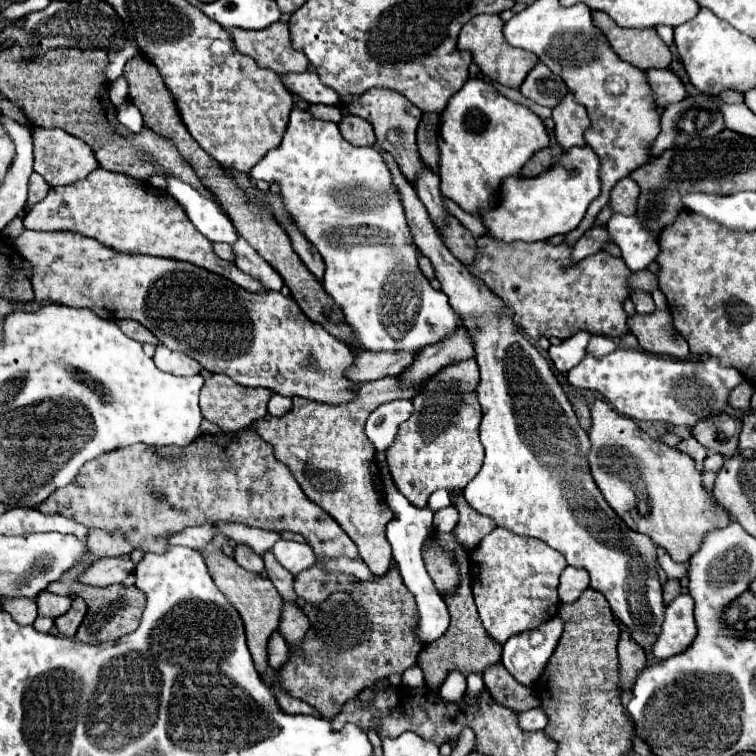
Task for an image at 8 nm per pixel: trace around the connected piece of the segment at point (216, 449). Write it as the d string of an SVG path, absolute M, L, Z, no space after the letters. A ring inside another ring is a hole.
M246 428L246 430L238 432L238 434L202 434L202 436L198 436L194 442L186 444L184 448L182 448L182 446L146 446L146 444L134 444L134 446L128 446L128 448L122 448L122 450L106 452L106 454L102 454L102 456L98 456L98 458L86 462L86 466L82 466L82 470L80 470L80 474L74 478L74 482L70 482L66 488L60 488L58 492L54 492L54 496L50 496L50 500L44 500L44 502L38 506L38 510L40 510L42 514L60 514L60 516L68 516L68 518L72 518L72 520L76 520L76 522L80 522L80 524L86 524L86 528L100 528L100 530L104 530L104 532L118 532L118 530L122 530L124 536L126 536L126 540L132 544L134 550L154 552L154 554L164 554L164 552L168 550L168 546L170 546L170 544L168 544L168 538L170 538L172 534L176 534L176 532L188 528L188 526L202 526L202 524L214 524L214 526L216 526L216 524L240 522L240 524L246 524L246 526L258 526L258 528L276 530L276 532L280 532L280 530L290 530L290 532L302 534L302 536L306 538L306 544L308 544L308 546L314 550L314 554L316 554L314 566L302 570L302 572L294 578L296 594L298 594L302 600L306 600L306 602L318 606L318 604L322 604L330 594L334 594L334 592L352 592L354 586L360 584L360 580L358 580L356 576L338 574L338 572L336 572L336 574L328 574L328 572L326 572L326 568L324 568L324 558L342 558L342 556L348 556L348 558L352 558L352 560L360 560L360 554L358 554L356 544L350 540L350 536L338 526L338 522L336 522L330 514L326 514L318 504L314 504L312 500L308 500L308 496L306 496L306 494L302 492L302 488L298 486L296 478L290 474L288 466L282 464L280 460L276 460L272 446L266 444L252 428Z

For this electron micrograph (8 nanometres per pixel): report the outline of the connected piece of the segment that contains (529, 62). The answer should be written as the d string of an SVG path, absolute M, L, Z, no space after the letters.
M480 14L462 28L460 38L458 38L458 48L472 52L474 62L480 66L482 74L488 76L490 80L496 80L508 88L520 88L520 84L524 82L528 72L536 66L538 58L528 50L518 50L518 48L510 46L502 36L502 26L504 26L504 22L500 20L500 16Z

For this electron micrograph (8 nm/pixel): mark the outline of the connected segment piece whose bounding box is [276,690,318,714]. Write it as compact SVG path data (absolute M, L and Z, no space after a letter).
M278 690L278 692L276 692L276 702L278 702L278 706L282 708L282 712L286 712L286 714L318 714L318 712L314 712L306 702L296 700L296 698L290 696L286 690Z

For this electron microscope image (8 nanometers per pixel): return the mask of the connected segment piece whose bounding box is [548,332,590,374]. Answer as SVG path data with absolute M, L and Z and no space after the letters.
M576 332L568 340L564 340L560 344L552 344L548 348L548 354L550 354L554 366L562 374L566 374L572 366L576 366L586 356L588 340L590 340L590 334L588 332Z

